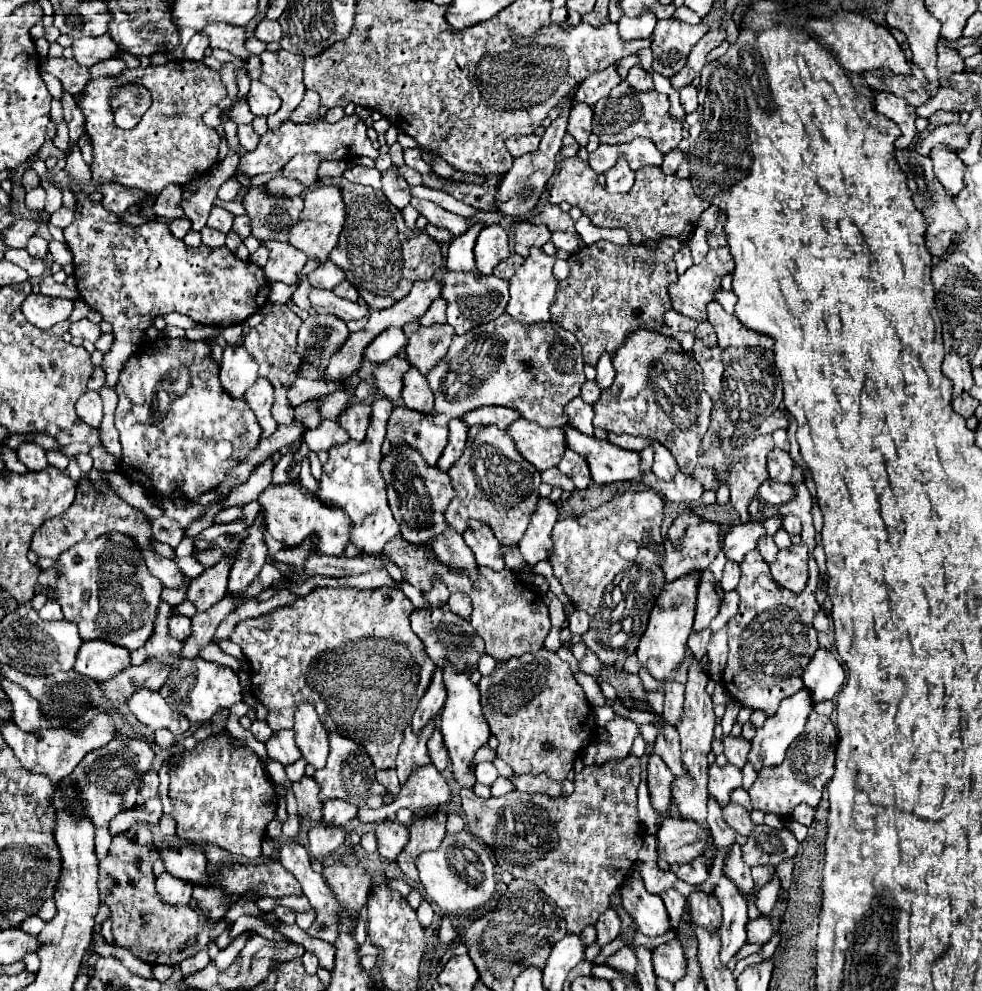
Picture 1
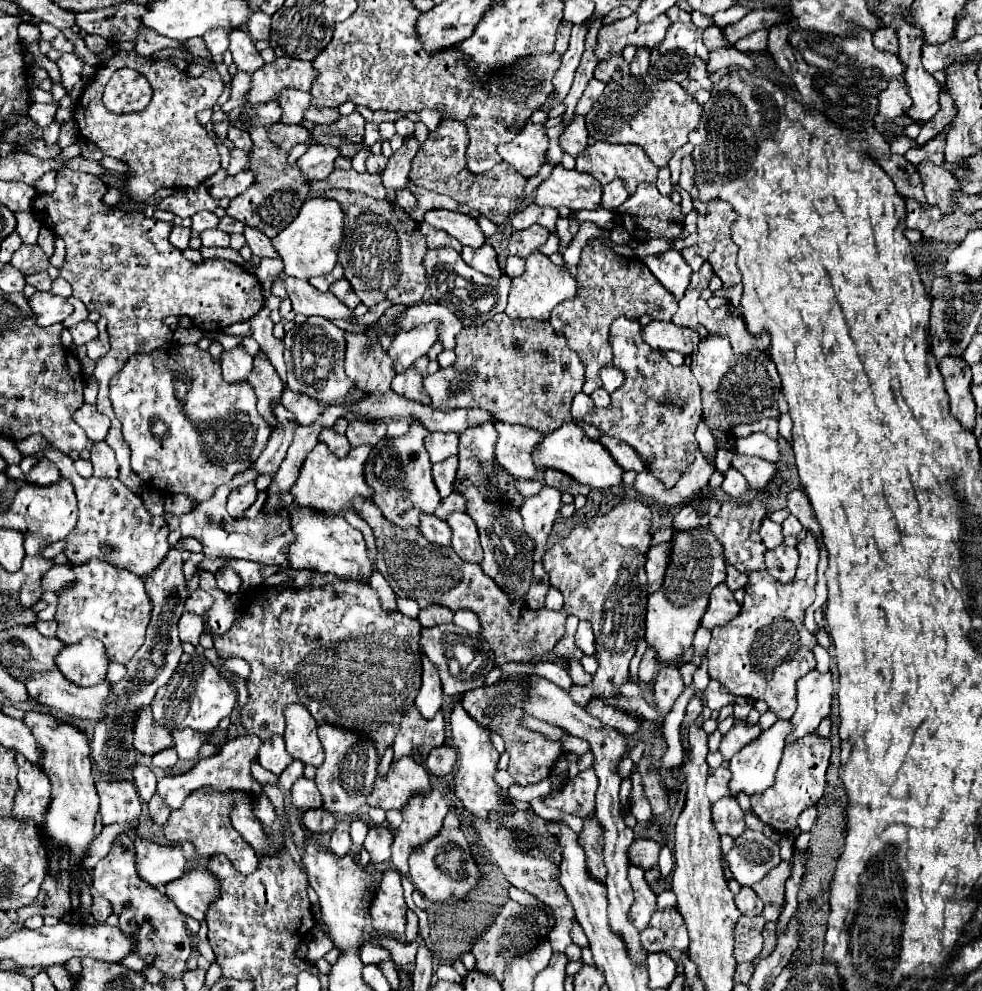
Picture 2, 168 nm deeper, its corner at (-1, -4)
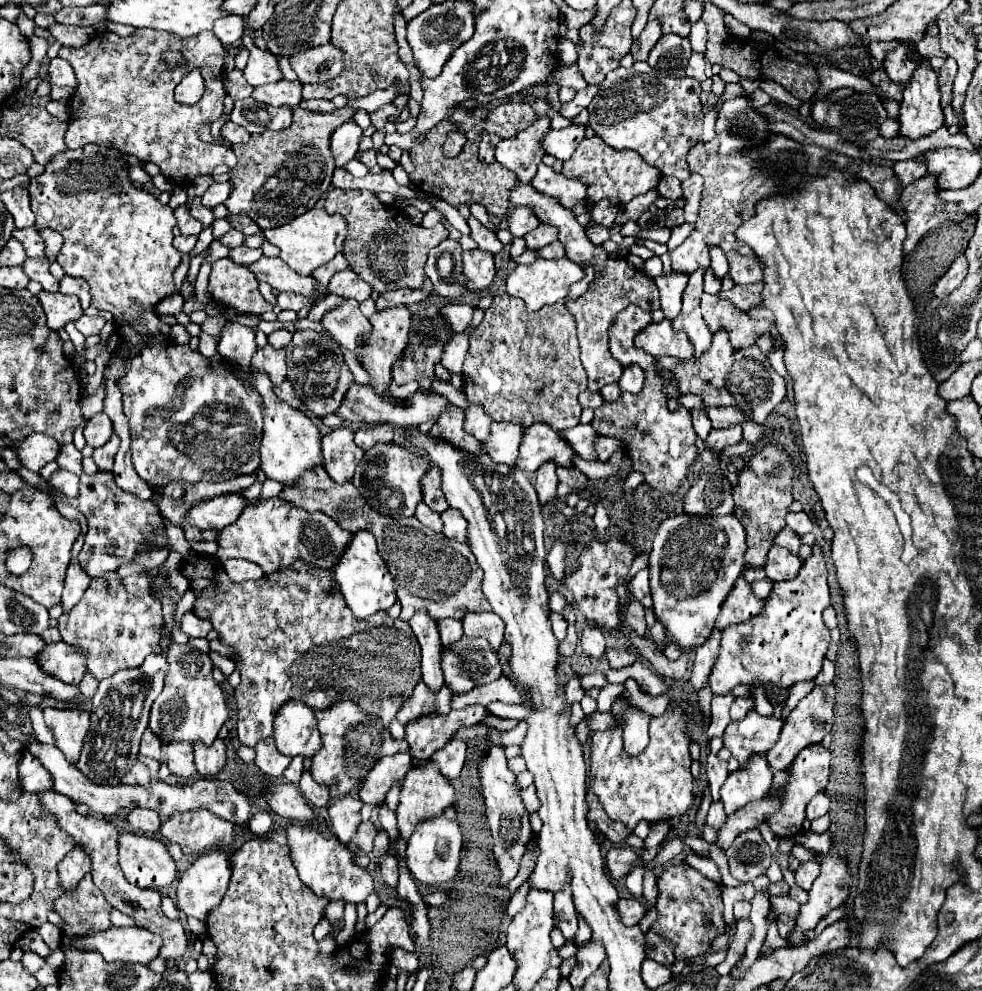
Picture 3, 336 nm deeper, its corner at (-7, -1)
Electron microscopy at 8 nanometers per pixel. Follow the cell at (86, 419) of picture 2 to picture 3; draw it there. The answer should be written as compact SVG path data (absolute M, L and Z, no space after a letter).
M104 412L88 418L88 422L84 426L84 438L86 438L88 446L92 446L92 448L98 448L98 446L106 444L110 440L112 432L114 432L112 420Z

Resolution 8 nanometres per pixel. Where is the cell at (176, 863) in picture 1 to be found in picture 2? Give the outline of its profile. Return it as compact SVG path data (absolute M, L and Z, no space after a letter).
M136 837L134 853L136 853L136 871L140 873L140 879L148 881L148 885L152 887L168 885L170 881L182 877L186 871L186 859L180 847L158 845Z

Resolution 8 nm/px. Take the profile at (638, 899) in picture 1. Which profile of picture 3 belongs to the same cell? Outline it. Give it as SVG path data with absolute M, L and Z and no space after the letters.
M618 900L618 912L622 916L622 922L626 926L634 926L642 920L642 916L646 914L646 902L644 900Z

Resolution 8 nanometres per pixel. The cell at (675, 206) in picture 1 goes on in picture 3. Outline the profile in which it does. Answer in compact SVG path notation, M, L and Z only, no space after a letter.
M538 166L536 176L530 182L538 192L556 198L564 208L572 208L578 202L586 200L588 184L580 182L576 178L566 178L564 174L556 172L552 166Z

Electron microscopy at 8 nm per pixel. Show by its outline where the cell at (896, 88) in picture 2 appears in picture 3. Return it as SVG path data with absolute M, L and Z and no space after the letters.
M902 42L896 50L892 50L886 60L884 60L884 70L888 74L890 80L906 86L910 82L910 76L914 72L914 68L918 68L918 62L908 58L908 50L912 46L908 42Z

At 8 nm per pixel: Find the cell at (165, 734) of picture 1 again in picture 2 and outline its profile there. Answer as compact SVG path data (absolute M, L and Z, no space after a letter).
M170 749L170 751L162 751L162 753L156 753L156 755L152 757L152 765L158 767L158 769L170 769L170 767L176 765L176 761L178 761L178 755L176 755L174 749Z

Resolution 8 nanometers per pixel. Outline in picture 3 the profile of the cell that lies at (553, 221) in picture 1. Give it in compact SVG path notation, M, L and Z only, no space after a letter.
M518 206L508 216L508 222L510 222L512 236L524 236L524 234L528 234L530 230L534 230L540 224L540 220L536 218L534 210L530 210L530 206Z

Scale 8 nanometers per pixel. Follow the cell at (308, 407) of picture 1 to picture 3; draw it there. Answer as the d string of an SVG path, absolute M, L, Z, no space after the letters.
M256 468L252 474L230 478L226 482L222 482L222 484L212 484L212 482L198 482L198 484L172 482L170 486L158 490L158 492L162 492L162 500L160 500L158 508L162 510L166 520L180 526L194 502L208 500L208 498L214 498L218 494L246 490L248 486L252 486L256 482L258 472L260 472L260 468Z

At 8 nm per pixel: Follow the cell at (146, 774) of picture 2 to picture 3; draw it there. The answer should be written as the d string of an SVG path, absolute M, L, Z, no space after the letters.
M136 762L132 766L132 770L122 778L122 784L140 784L140 786L148 786L150 784L150 770L146 764Z

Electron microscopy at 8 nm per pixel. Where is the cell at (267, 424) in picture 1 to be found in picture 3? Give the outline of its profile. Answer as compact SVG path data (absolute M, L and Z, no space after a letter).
M270 344L254 358L254 372L266 372L274 386L286 380L286 350L276 350Z

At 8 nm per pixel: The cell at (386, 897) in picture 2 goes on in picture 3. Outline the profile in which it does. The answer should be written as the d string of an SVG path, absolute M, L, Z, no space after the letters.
M386 856L384 860L380 860L380 872L382 872L382 878L384 882L390 886L390 888L396 888L398 886L398 860L392 858L392 856Z

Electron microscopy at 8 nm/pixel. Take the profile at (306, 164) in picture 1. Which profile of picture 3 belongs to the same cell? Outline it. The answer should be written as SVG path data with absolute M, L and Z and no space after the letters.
M352 120L334 130L334 134L330 136L330 152L338 168L346 166L354 158L360 136L362 136L362 128Z

